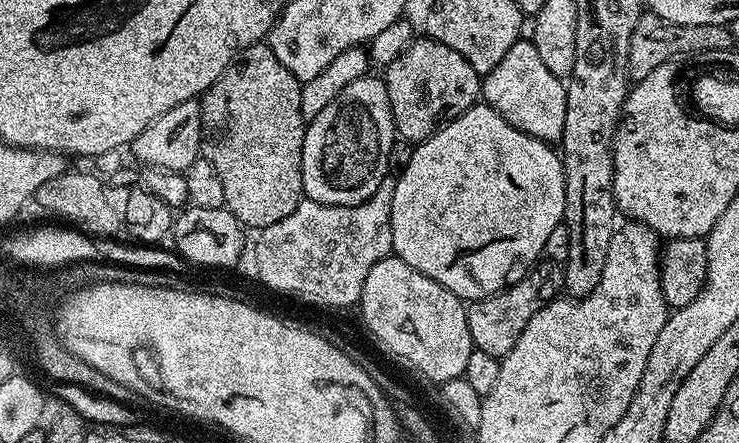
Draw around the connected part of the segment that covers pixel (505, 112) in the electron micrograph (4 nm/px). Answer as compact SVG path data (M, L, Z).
M521 38L506 50L502 62L494 70L483 73L482 100L489 104L510 126L522 130L539 140L559 142L566 126L565 81L559 80L543 64L538 50L534 50L531 39Z

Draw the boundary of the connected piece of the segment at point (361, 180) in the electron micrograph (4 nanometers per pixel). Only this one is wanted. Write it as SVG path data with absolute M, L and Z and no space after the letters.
M369 74L350 82L318 118L307 121L302 146L302 186L307 199L330 206L354 206L378 190L382 178L389 175L388 155L397 139L396 127L392 121L388 88L379 75Z

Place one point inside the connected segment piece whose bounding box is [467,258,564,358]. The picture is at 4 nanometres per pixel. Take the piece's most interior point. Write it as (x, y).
(496, 322)

